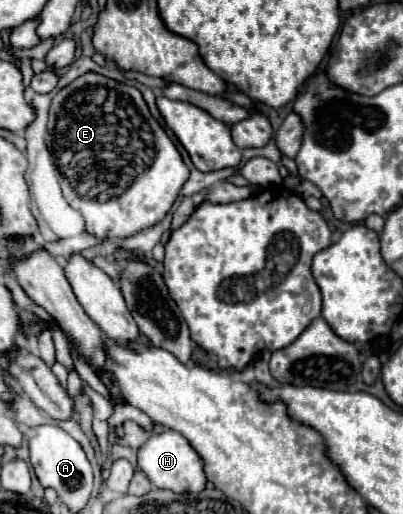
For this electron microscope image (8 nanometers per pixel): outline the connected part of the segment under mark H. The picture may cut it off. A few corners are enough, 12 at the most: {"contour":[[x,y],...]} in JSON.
{"contour":[[175,430],[151,434],[137,464],[163,490],[203,492],[201,456]]}

